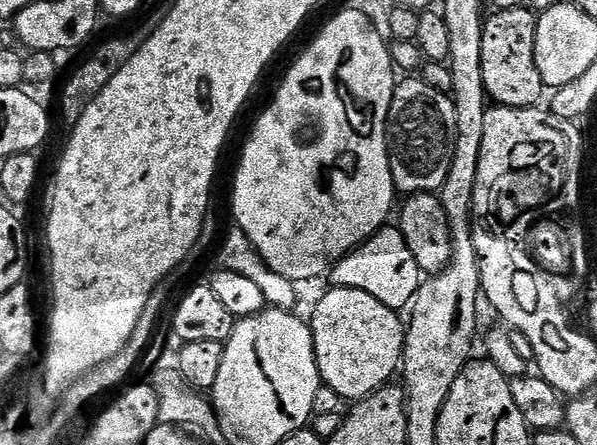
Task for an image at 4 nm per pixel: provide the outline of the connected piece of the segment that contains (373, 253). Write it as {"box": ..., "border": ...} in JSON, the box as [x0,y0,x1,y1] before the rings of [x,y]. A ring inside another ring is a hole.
{"box":[329,227,425,311],"border":[[[384,227],[357,249],[352,249],[329,274],[330,284],[345,289],[361,289],[381,299],[390,309],[403,311],[414,302],[425,274],[405,239],[403,230],[398,227]]]}

